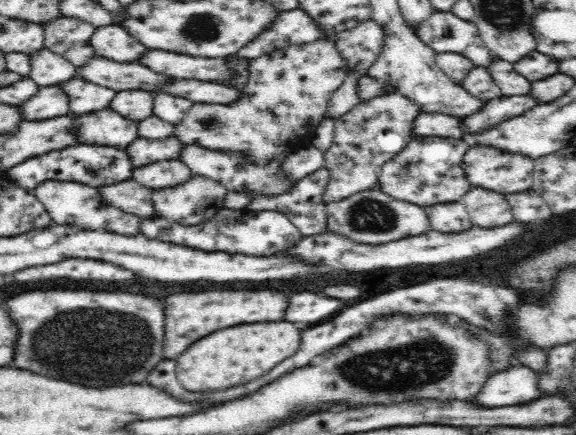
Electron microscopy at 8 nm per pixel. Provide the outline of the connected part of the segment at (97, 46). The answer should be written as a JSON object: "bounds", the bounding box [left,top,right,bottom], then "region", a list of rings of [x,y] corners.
{"bounds":[90,24,148,62],"region":[[[119,24],[95,27],[90,44],[94,54],[116,62],[132,62],[148,52]]]}

